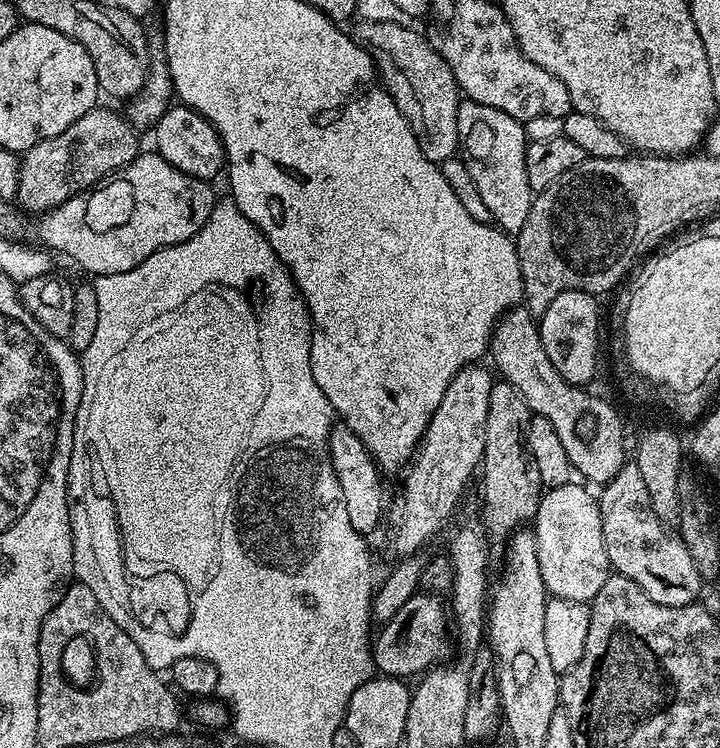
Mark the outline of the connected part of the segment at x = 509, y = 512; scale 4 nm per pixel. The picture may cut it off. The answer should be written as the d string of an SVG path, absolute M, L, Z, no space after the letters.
M506 382L493 383L490 390L490 410L486 413L486 446L482 461L480 484L484 487L484 520L482 527L493 545L503 545L512 533L523 529L527 522L535 521L540 498L546 489L538 478L538 466L534 466L528 453L528 427L532 411L526 406L526 398Z

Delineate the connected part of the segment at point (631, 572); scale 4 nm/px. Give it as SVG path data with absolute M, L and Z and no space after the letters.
M626 462L610 483L599 489L602 538L606 542L608 563L613 573L630 578L654 602L662 606L686 606L701 599L702 577L684 540L673 534L651 509L649 491L634 462Z

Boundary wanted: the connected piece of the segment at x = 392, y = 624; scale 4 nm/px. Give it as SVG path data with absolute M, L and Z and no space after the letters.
M420 590L402 605L394 618L383 621L380 633L375 633L372 645L372 662L377 673L388 678L419 677L441 659L444 639L450 636L450 616L439 595Z

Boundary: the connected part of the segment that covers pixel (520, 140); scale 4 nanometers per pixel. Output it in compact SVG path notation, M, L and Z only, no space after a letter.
M467 98L461 99L458 106L460 148L467 157L470 178L474 178L474 186L478 186L478 194L482 194L482 202L490 210L495 225L509 234L519 232L525 225L534 199L526 178L526 150L530 140L524 137L524 128L521 121L502 110L494 110L494 106L482 106Z

